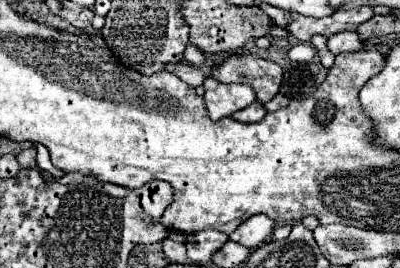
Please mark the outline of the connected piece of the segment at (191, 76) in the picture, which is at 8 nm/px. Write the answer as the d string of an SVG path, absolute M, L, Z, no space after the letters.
M188 61L170 63L170 65L166 65L166 69L172 71L172 73L176 73L184 83L188 83L188 85L192 85L192 87L200 87L200 85L204 83L204 79L206 79L206 71L200 69L200 67L190 65Z

